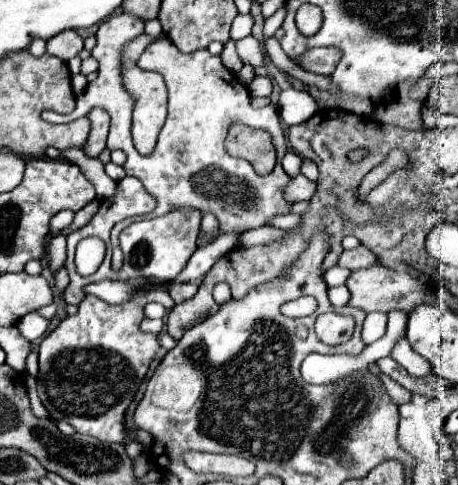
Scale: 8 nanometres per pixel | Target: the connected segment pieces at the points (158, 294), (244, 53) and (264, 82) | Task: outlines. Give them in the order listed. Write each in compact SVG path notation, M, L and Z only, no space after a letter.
M150 289L150 291L136 291L136 295L122 305L110 305L96 295L86 295L84 301L78 305L76 315L68 315L58 323L58 327L46 335L40 343L40 371L38 371L38 397L42 405L48 409L52 421L66 421L78 433L96 437L106 443L122 443L124 435L124 411L134 399L134 393L144 379L148 365L156 351L160 349L156 335L142 333L138 329L140 321L144 319L144 305L156 301L166 305L166 309L174 307L174 299L164 289Z
M246 37L246 39L240 39L238 45L238 55L244 63L252 65L252 67L262 67L264 65L264 53L262 53L262 45L256 37Z
M254 77L252 83L248 85L248 91L254 97L270 97L270 93L272 93L272 81L268 77Z

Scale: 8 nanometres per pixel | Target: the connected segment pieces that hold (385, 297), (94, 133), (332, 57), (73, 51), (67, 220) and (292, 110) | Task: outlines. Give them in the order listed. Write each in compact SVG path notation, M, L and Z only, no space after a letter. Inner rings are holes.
M372 265L366 269L352 271L346 281L346 287L352 293L350 305L360 307L366 313L372 313L372 311L388 313L394 309L410 313L414 307L418 307L418 303L434 303L434 295L428 291L426 285L422 285L418 279L410 277L408 273L398 273L398 271L392 271L384 265Z
M96 107L87 114L87 118L90 121L91 129L82 151L86 157L98 157L102 153L102 149L106 147L110 115L106 115L106 111Z
M314 47L306 53L302 53L300 57L296 57L298 65L304 71L312 71L312 73L320 73L320 75L332 75L336 65L342 59L342 51L334 49L334 47Z
M67 29L47 41L47 52L69 61L82 51L82 37L76 30Z
M60 211L52 217L50 221L50 233L56 233L56 231L62 231L64 227L68 227L74 219L74 211Z
M294 88L280 93L277 107L280 118L289 127L307 121L319 111L315 99L310 94Z

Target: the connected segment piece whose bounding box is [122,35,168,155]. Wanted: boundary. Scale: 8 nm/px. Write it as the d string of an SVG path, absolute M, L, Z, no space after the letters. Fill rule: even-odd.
M140 35L138 39L130 41L128 45L125 45L122 53L122 77L123 84L126 90L134 99L136 99L136 105L134 105L134 145L136 149L142 153L142 155L150 155L156 147L156 139L158 139L158 131L162 129L162 123L166 119L166 99L168 99L168 93L166 93L166 85L164 85L164 79L158 75L158 73L150 73L150 71L142 71L136 67L136 59L140 57L140 53L148 47L154 38L150 35Z

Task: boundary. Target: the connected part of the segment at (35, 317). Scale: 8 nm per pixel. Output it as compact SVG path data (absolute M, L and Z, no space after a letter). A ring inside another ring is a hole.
M32 311L32 313L24 315L24 317L18 321L16 327L18 327L18 331L22 333L22 337L24 337L26 341L34 341L34 339L38 339L38 337L44 335L44 331L46 331L46 327L48 327L48 319L40 317L36 311Z

